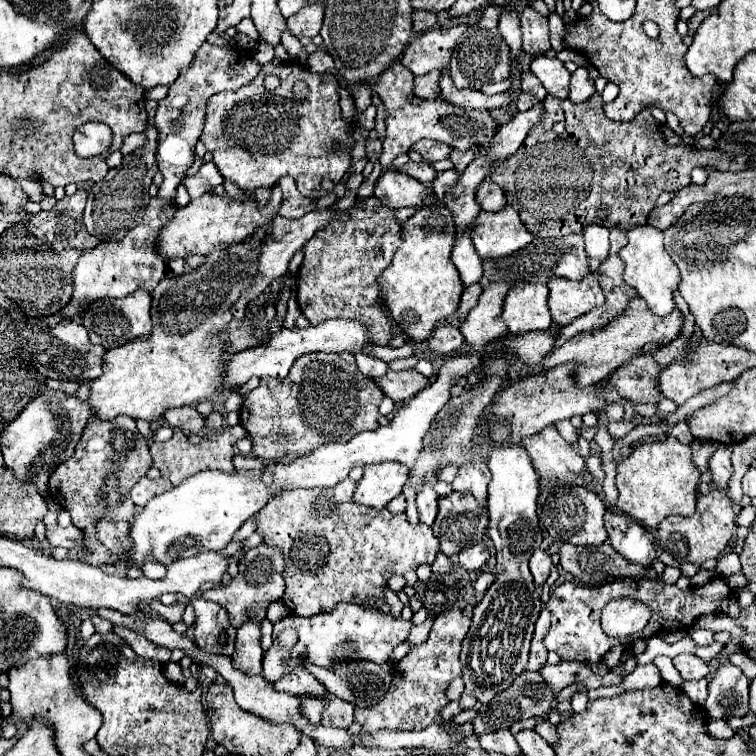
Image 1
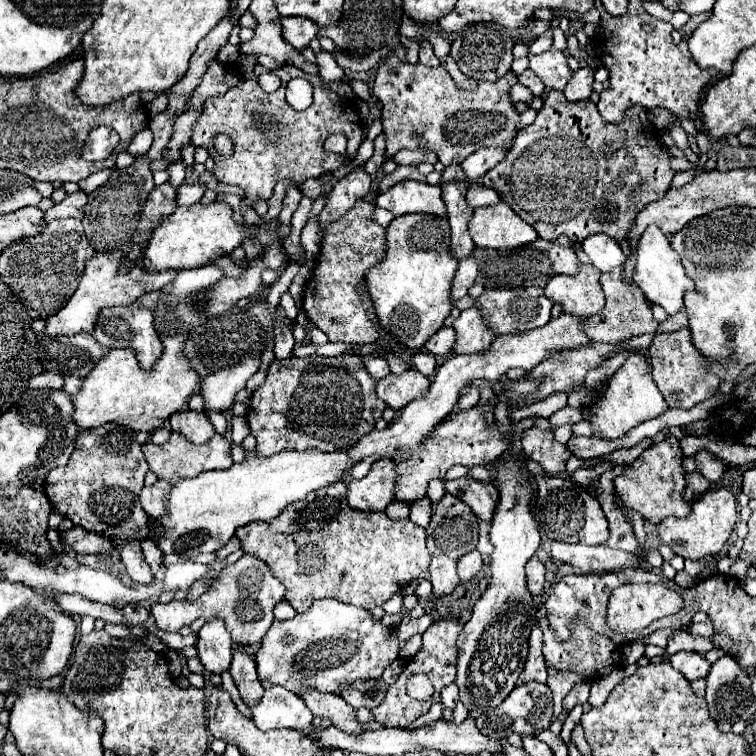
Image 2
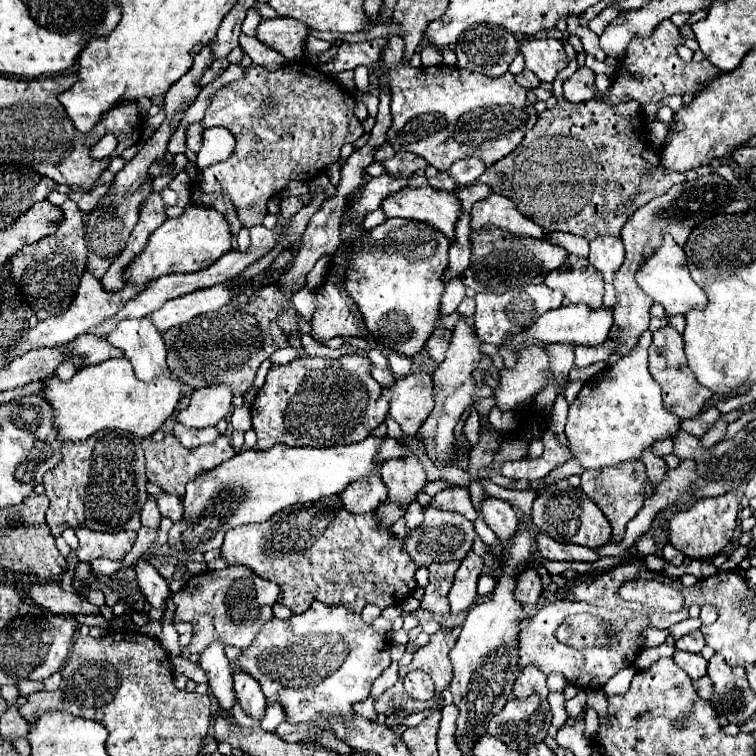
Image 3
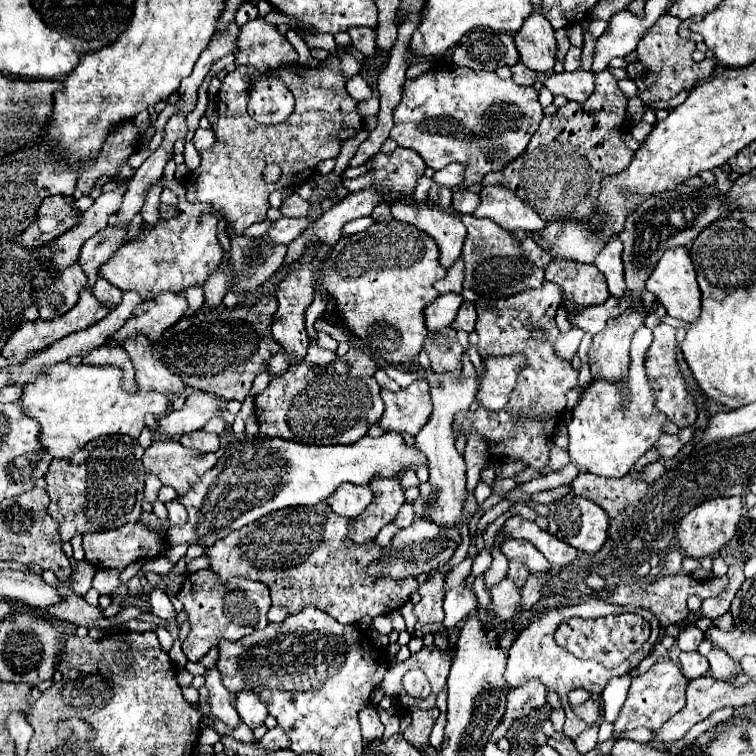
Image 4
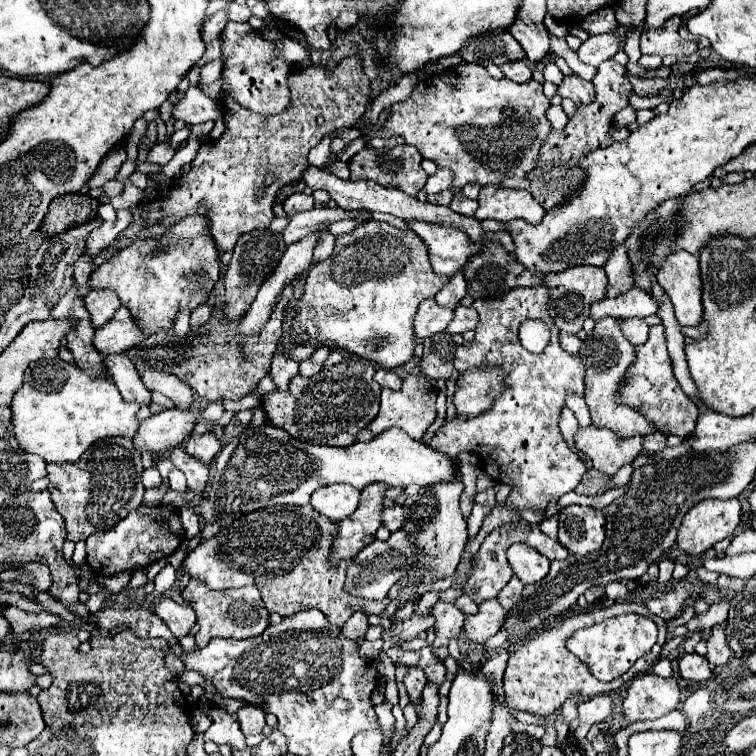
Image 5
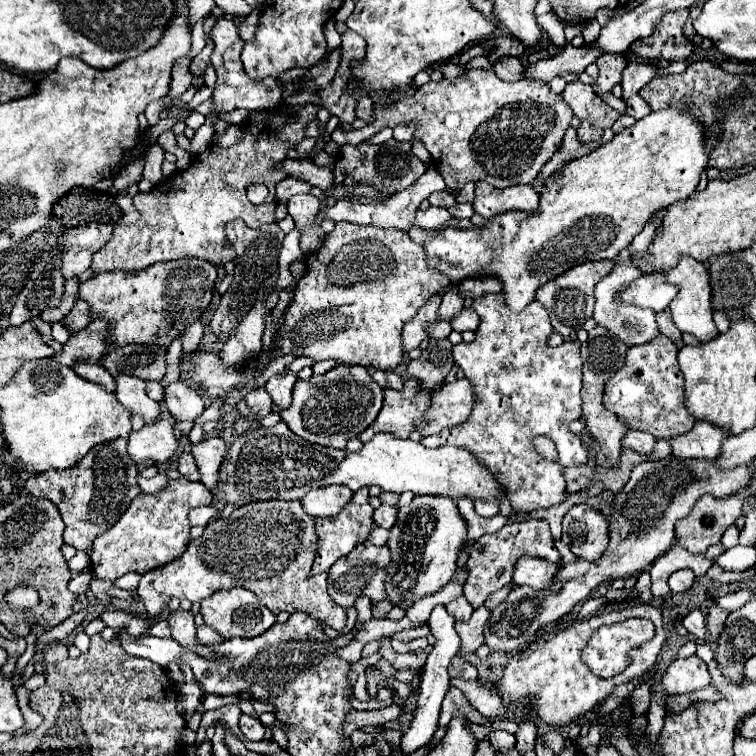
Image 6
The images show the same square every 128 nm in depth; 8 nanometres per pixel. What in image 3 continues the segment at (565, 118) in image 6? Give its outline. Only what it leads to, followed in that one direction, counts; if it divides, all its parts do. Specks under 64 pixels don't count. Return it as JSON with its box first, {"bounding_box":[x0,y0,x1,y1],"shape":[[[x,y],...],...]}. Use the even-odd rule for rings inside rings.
{"bounding_box":[382,34,538,172],"shape":[[[390,34],[388,44],[384,46],[382,70],[388,70],[388,78],[390,78],[390,92],[392,92],[390,106],[392,106],[394,122],[388,130],[388,144],[394,150],[414,152],[424,160],[428,160],[428,164],[438,168],[440,172],[446,172],[452,166],[452,162],[460,158],[470,158],[470,156],[480,158],[488,168],[500,158],[508,156],[522,142],[524,134],[536,124],[538,116],[536,116],[534,104],[528,102],[526,90],[520,84],[516,84],[510,72],[498,78],[490,78],[484,74],[468,72],[458,66],[448,68],[444,64],[432,66],[432,68],[426,68],[426,66],[412,68],[410,64],[402,64],[402,56],[404,56],[402,38],[398,34]]]}

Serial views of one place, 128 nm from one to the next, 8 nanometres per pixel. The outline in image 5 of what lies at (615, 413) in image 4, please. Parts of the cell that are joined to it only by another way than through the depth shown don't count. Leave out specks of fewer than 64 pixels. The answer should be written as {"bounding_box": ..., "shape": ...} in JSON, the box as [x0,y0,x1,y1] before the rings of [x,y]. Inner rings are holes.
{"bounding_box":[468,318,648,540],"shape":[[[625,318],[619,319],[620,330],[626,340],[630,340],[634,346],[638,344],[644,344],[648,340],[648,324],[644,321],[644,318]],[[580,428],[576,434],[576,450],[590,456],[592,466],[608,476],[614,476],[622,466],[632,464],[642,450],[642,436],[620,440],[608,428]],[[480,504],[474,506],[474,510],[472,510],[470,518],[468,518],[468,538],[470,538],[470,540],[478,534],[480,526],[482,526],[482,522],[484,522],[484,516],[490,514],[490,510],[492,510],[492,508],[488,508],[488,506],[480,506]]]}

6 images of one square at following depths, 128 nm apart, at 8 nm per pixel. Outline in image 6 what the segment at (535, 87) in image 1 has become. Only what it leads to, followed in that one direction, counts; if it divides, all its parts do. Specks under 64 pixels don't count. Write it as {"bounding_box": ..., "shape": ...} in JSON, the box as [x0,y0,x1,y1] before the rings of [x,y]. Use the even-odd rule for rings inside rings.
{"bounding_box":[492,56,524,82],"shape":[[[504,56],[504,58],[496,60],[492,68],[494,68],[496,76],[498,76],[500,80],[506,80],[506,82],[516,82],[516,80],[520,80],[520,78],[522,78],[522,70],[524,70],[520,58],[512,58],[512,56]]]}

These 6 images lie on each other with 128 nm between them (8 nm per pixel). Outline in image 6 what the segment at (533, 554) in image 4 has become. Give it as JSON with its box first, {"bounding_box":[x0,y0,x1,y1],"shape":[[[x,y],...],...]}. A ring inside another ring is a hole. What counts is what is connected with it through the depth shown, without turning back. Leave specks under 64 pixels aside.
{"bounding_box":[514,556,560,590],"shape":[[[522,556],[516,564],[514,582],[526,584],[526,586],[532,586],[532,588],[540,588],[540,590],[548,590],[554,584],[558,570],[560,570],[558,564],[552,564],[548,560]]]}

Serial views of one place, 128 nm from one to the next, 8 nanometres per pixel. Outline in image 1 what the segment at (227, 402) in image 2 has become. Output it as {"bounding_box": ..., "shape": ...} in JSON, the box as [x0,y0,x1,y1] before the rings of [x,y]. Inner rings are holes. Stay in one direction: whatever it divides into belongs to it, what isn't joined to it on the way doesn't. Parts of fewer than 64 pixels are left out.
{"bounding_box":[222,320,368,390],"shape":[[[326,320],[318,326],[310,326],[304,330],[288,330],[288,328],[280,328],[272,334],[272,340],[268,346],[258,346],[254,350],[244,350],[238,352],[230,358],[228,366],[226,366],[226,374],[222,380],[222,388],[224,390],[236,390],[242,384],[246,384],[252,376],[264,378],[264,376],[272,376],[272,378],[284,378],[292,366],[292,362],[308,352],[364,352],[368,354],[366,348],[368,338],[366,338],[366,328],[358,322],[350,322],[350,320]]]}

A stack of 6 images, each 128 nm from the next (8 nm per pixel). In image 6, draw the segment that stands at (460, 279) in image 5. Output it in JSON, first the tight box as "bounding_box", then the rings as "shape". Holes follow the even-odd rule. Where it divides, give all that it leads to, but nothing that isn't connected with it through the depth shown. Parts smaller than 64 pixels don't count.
{"bounding_box":[438,284,464,320],"shape":[[[452,284],[452,288],[442,296],[442,304],[438,308],[438,316],[442,320],[452,320],[454,316],[460,314],[462,308],[464,308],[464,300],[458,294],[458,284]]]}

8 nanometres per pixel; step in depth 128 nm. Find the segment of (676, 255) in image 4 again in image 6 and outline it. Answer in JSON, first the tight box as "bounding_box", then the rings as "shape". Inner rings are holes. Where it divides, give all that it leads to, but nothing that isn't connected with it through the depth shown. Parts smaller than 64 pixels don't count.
{"bounding_box":[668,256,718,342],"shape":[[[684,256],[676,268],[668,270],[668,282],[676,284],[680,288],[678,296],[670,302],[670,314],[672,314],[672,320],[676,324],[676,328],[680,332],[688,332],[692,336],[696,336],[700,342],[708,342],[712,338],[718,336],[718,330],[716,330],[716,324],[712,320],[712,288],[710,288],[710,276],[708,276],[708,270],[702,262],[698,260],[692,260],[690,256]]]}

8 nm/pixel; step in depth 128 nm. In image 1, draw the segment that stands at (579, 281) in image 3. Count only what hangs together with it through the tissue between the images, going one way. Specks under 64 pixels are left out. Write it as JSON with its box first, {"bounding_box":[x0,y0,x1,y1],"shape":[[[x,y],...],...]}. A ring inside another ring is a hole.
{"bounding_box":[548,274,604,326],"shape":[[[586,274],[580,282],[552,278],[548,282],[548,290],[548,306],[554,322],[560,326],[568,326],[574,318],[604,304],[604,294],[594,274]]]}

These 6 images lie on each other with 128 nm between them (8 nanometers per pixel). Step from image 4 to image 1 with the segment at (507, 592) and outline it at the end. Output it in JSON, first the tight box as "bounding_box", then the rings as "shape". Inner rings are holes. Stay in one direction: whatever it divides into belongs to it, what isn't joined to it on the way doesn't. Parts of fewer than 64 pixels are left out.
{"bounding_box":[530,550,552,586],"shape":[[[534,550],[532,558],[530,558],[530,572],[534,576],[534,584],[542,586],[550,574],[550,568],[552,568],[552,560],[548,556],[546,550]]]}

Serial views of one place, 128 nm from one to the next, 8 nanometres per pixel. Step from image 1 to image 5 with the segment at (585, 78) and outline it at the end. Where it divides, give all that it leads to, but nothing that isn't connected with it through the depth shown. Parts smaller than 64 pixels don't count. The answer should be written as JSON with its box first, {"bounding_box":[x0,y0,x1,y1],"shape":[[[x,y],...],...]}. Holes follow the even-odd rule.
{"bounding_box":[558,76,594,106],"shape":[[[566,76],[558,86],[558,94],[562,98],[570,98],[576,106],[586,106],[594,100],[594,88],[590,82],[580,76]]]}

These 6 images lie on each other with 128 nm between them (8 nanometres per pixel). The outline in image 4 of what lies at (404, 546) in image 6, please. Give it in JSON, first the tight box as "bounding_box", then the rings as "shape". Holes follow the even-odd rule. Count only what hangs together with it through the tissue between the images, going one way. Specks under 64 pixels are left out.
{"bounding_box":[412,370,478,528],"shape":[[[430,370],[424,372],[424,378],[430,384],[434,412],[432,412],[430,420],[424,424],[424,428],[418,432],[416,448],[420,448],[428,456],[430,478],[428,478],[428,482],[418,486],[420,496],[412,502],[412,506],[414,506],[416,518],[428,518],[430,522],[434,522],[438,526],[452,528],[452,526],[458,524],[458,520],[462,516],[464,500],[468,496],[468,490],[466,490],[466,462],[456,452],[452,420],[454,420],[456,412],[460,412],[462,408],[470,408],[470,404],[476,402],[478,380],[476,380],[476,376],[456,378],[456,376],[448,376],[448,374],[434,374]]]}

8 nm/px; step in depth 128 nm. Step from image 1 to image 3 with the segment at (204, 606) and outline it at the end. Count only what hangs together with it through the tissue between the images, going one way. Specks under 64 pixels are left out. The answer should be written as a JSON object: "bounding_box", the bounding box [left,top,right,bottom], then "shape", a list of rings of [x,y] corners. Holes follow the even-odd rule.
{"bounding_box":[200,642,236,712],"shape":[[[220,642],[210,644],[210,648],[206,648],[200,654],[200,668],[206,672],[208,686],[214,698],[218,700],[220,708],[224,712],[232,712],[232,706],[236,702],[232,688],[232,668],[224,654],[224,646]]]}

